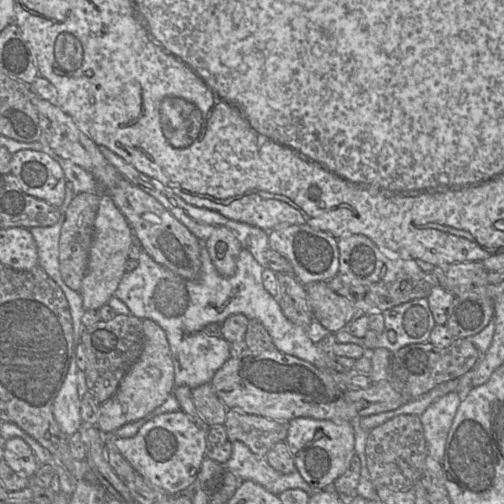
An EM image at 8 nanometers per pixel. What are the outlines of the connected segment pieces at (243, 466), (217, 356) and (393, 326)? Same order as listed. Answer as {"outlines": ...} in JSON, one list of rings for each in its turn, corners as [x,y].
{"outlines":[[[[240,441],[232,442],[232,455],[224,467],[242,481],[253,481],[277,496],[288,489],[302,489],[309,496],[322,491],[312,488],[297,470],[289,474],[276,471],[269,465],[266,457],[254,454]]],[[[199,240],[199,245],[200,245],[201,272],[200,272],[199,277],[196,280],[184,279],[184,278],[178,276],[177,274],[175,274],[174,272],[170,271],[169,269],[156,263],[140,246],[141,253],[140,253],[140,257],[138,259],[139,264],[138,264],[137,268],[135,268],[131,272],[124,273],[124,275],[123,275],[115,293],[114,293],[114,295],[118,299],[120,299],[129,308],[132,315],[136,316],[137,318],[139,318],[141,320],[150,319],[150,320],[154,321],[166,333],[166,337],[167,337],[167,340],[168,340],[168,343],[170,346],[170,351],[171,351],[172,360],[173,360],[173,364],[174,364],[175,387],[184,385],[184,386],[188,386],[190,389],[194,389],[202,384],[211,382],[211,380],[212,380],[213,376],[215,375],[215,373],[217,372],[217,370],[219,368],[221,368],[221,366],[231,357],[230,343],[228,341],[226,341],[223,337],[212,337],[212,336],[206,335],[204,332],[204,328],[206,325],[208,325],[210,323],[222,324],[226,318],[228,318],[229,316],[234,315],[234,314],[243,314],[248,320],[257,320],[259,323],[261,323],[264,326],[264,328],[266,329],[266,331],[269,333],[269,335],[271,336],[273,344],[277,350],[281,351],[282,353],[289,354],[289,355],[295,356],[297,358],[303,359],[307,362],[310,362],[311,364],[314,364],[315,366],[317,366],[319,368],[324,367],[326,362],[329,359],[335,359],[335,357],[341,357],[341,356],[334,356],[333,354],[324,353],[316,345],[322,338],[324,338],[325,336],[327,336],[329,334],[332,334],[332,333],[330,333],[329,330],[324,328],[317,320],[313,319],[313,321],[310,323],[310,325],[307,328],[304,328],[304,327],[300,327],[298,325],[295,325],[283,314],[283,312],[282,312],[282,310],[276,300],[276,297],[271,296],[263,286],[262,271],[263,271],[264,267],[262,267],[253,258],[253,256],[250,254],[249,251],[242,248],[240,251],[239,257],[238,257],[238,261],[236,264],[236,271],[235,271],[234,275],[231,277],[223,277],[217,273],[217,271],[216,271],[216,269],[210,259],[208,251],[206,249],[205,241]]],[[[426,298],[399,304],[382,312],[384,331],[378,335],[376,348],[385,348],[392,354],[404,346],[427,343],[436,323]]]]}

